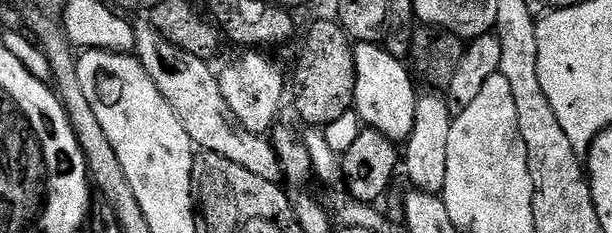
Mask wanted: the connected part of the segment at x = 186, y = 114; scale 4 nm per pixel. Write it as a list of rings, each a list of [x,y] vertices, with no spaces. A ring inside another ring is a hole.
[[[149,19],[136,22],[135,39],[137,60],[147,71],[147,75],[151,75],[155,87],[159,87],[163,99],[167,99],[171,111],[179,115],[179,123],[183,123],[187,135],[198,150],[223,155],[223,159],[231,159],[231,163],[247,167],[247,171],[259,175],[259,179],[276,182],[282,180],[281,160],[277,157],[272,140],[268,136],[247,131],[247,127],[243,127],[239,119],[231,115],[231,107],[227,107],[227,99],[223,99],[221,78],[216,72],[213,74],[209,61],[175,47],[175,43],[159,35]]]

